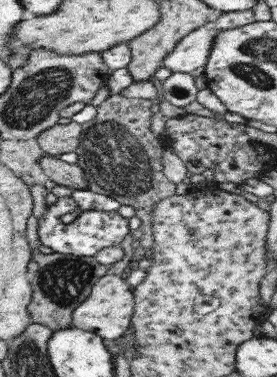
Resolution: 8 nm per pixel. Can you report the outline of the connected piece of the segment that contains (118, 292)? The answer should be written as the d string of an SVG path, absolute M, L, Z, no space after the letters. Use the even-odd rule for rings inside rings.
M109 273L94 285L90 297L74 311L71 325L96 332L112 345L124 337L126 331L132 330L134 307L134 287L126 283L126 278L122 279L119 275Z

